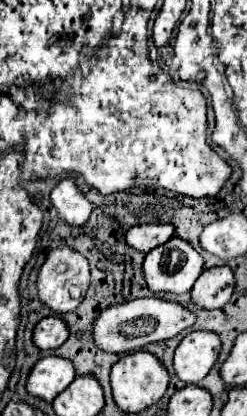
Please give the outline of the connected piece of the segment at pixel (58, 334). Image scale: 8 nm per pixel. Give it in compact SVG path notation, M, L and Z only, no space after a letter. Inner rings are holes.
M48 316L48 318L40 320L32 334L34 346L38 350L54 350L54 348L62 346L66 342L66 338L68 338L68 328L56 316Z

